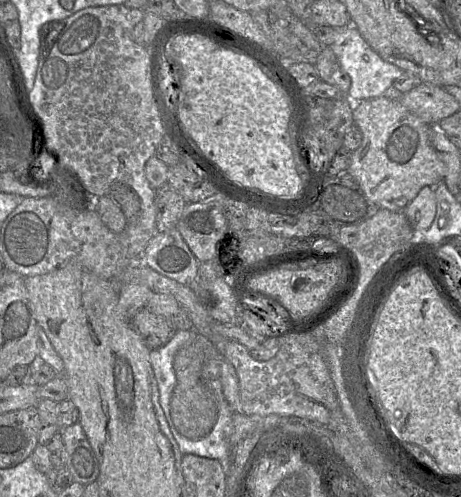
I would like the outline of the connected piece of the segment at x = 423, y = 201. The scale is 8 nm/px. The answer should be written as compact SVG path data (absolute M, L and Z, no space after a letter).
M424 186L404 209L404 215L414 231L424 231L433 222L436 214L434 188Z

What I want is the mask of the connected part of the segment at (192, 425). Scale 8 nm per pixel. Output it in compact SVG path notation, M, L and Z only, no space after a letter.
M194 329L176 330L165 345L149 353L159 391L159 402L182 455L193 454L218 461L226 461L230 455L232 446L229 442L229 425L233 410L223 394L222 359L214 342Z

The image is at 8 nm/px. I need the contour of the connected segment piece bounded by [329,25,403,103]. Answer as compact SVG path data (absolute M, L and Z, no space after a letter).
M353 25L337 29L335 40L329 47L334 52L342 69L350 77L350 87L347 92L347 97L353 103L388 95L393 82L403 73L397 66L384 61L369 46Z

